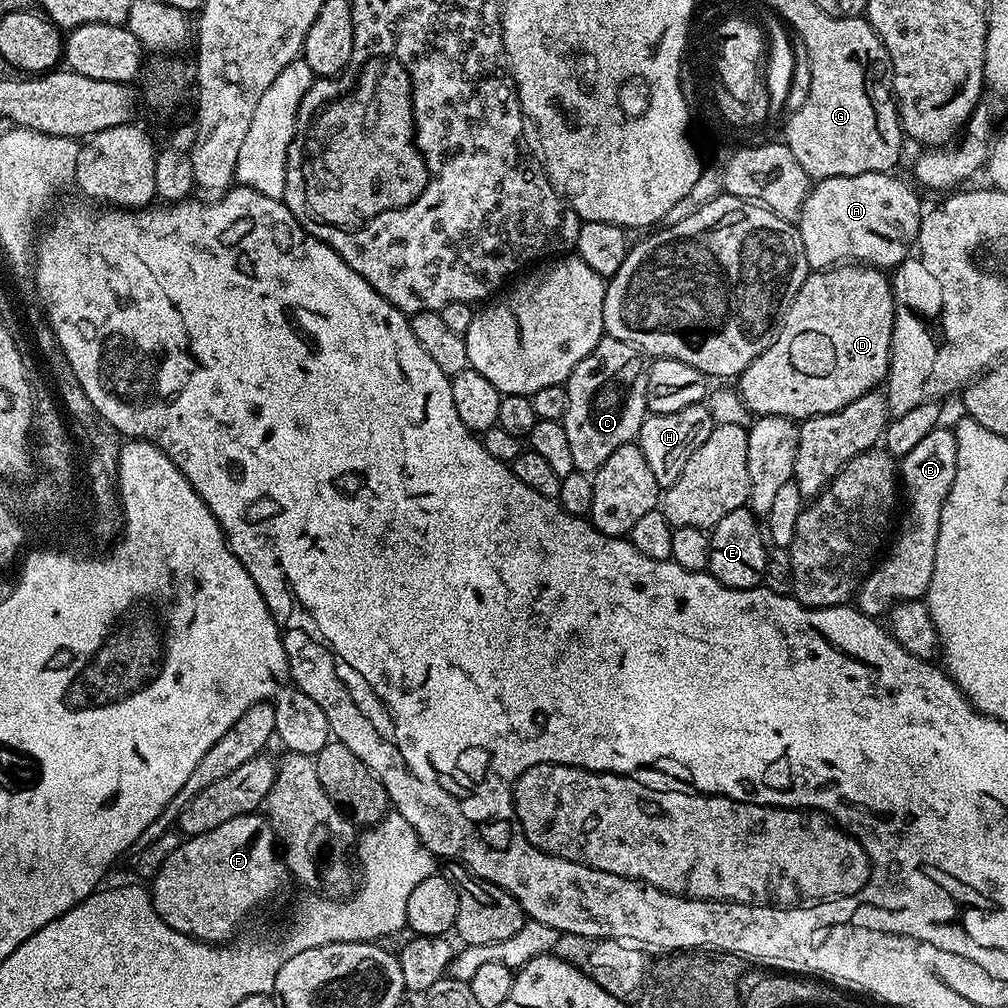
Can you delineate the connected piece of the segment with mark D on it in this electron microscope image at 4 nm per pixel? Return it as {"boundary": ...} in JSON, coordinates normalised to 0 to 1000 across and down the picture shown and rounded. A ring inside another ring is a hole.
{"boundary":[[[838,260],[828,266],[803,269],[762,346],[734,370],[735,399],[750,413],[782,413],[791,419],[843,403],[843,399],[866,388],[872,382],[869,380],[880,374],[888,311],[889,296],[882,275],[868,264]]]}

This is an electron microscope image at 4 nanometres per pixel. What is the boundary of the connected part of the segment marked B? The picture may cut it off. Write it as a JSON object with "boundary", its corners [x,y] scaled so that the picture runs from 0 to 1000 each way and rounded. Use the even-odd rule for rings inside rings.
{"boundary":[[[931,423],[903,446],[892,457],[891,472],[895,477],[895,488],[901,491],[901,505],[897,508],[897,517],[893,520],[893,529],[881,549],[853,580],[848,592],[848,602],[866,613],[873,613],[882,603],[895,595],[913,595],[920,592],[923,573],[927,569],[927,550],[931,542],[931,522],[935,514],[935,502],[942,482],[946,482],[948,469],[948,430],[943,424]]]}

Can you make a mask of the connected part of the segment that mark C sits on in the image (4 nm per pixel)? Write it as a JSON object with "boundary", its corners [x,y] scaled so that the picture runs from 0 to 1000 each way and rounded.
{"boundary":[[[605,332],[596,335],[593,343],[569,363],[562,378],[563,398],[558,420],[572,468],[591,469],[613,442],[634,434],[637,419],[644,412],[642,378],[643,361],[635,346]]]}

